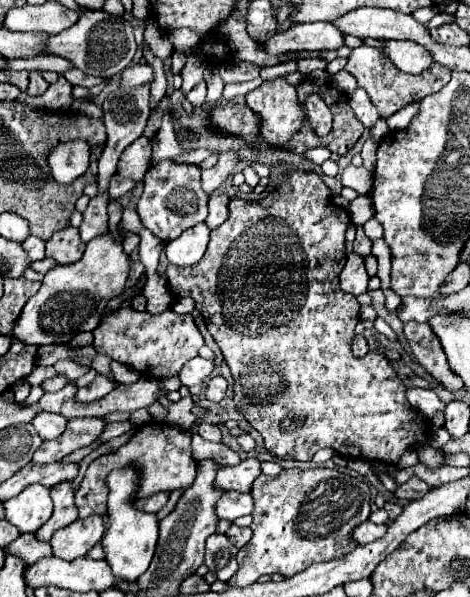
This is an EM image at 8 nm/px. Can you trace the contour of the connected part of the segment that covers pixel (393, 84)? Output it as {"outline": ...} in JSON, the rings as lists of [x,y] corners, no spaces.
{"outline":[[[365,44],[359,46],[359,48],[353,48],[345,70],[351,76],[355,76],[357,84],[361,88],[367,90],[367,94],[369,94],[371,102],[377,106],[381,118],[389,118],[391,114],[395,114],[403,106],[411,104],[411,102],[419,102],[425,96],[439,92],[449,82],[449,76],[451,76],[449,68],[445,68],[441,64],[433,64],[429,70],[425,70],[421,74],[397,72],[397,68],[393,68],[393,64],[389,64],[389,60],[385,60],[385,56],[381,56],[381,52],[377,48],[371,48],[371,46],[365,46]]]}

